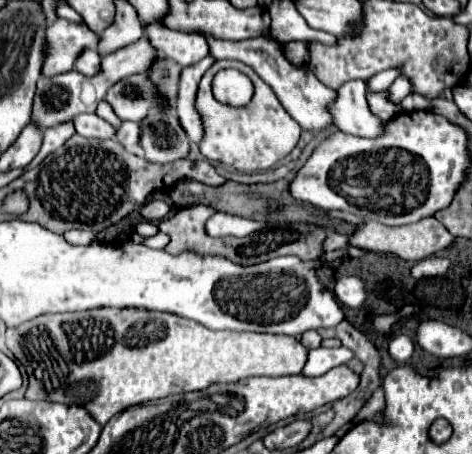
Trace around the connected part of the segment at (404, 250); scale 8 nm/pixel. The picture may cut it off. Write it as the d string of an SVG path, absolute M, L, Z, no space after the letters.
M427 217L427 219L421 219L419 223L411 223L403 227L383 227L381 223L369 221L369 223L363 223L363 227L351 237L353 247L361 247L369 251L391 251L406 261L422 260L443 249L449 249L453 243L455 243L455 237L441 223L437 223L435 217Z

